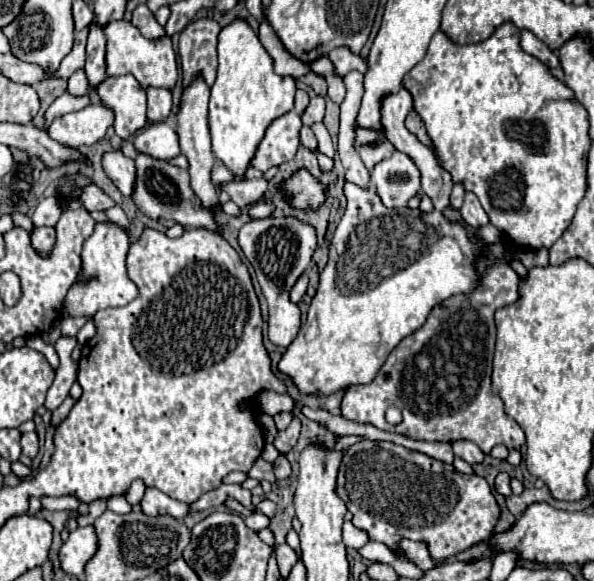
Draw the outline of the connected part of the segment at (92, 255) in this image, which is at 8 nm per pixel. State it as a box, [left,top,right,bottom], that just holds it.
[62,221,138,317]

